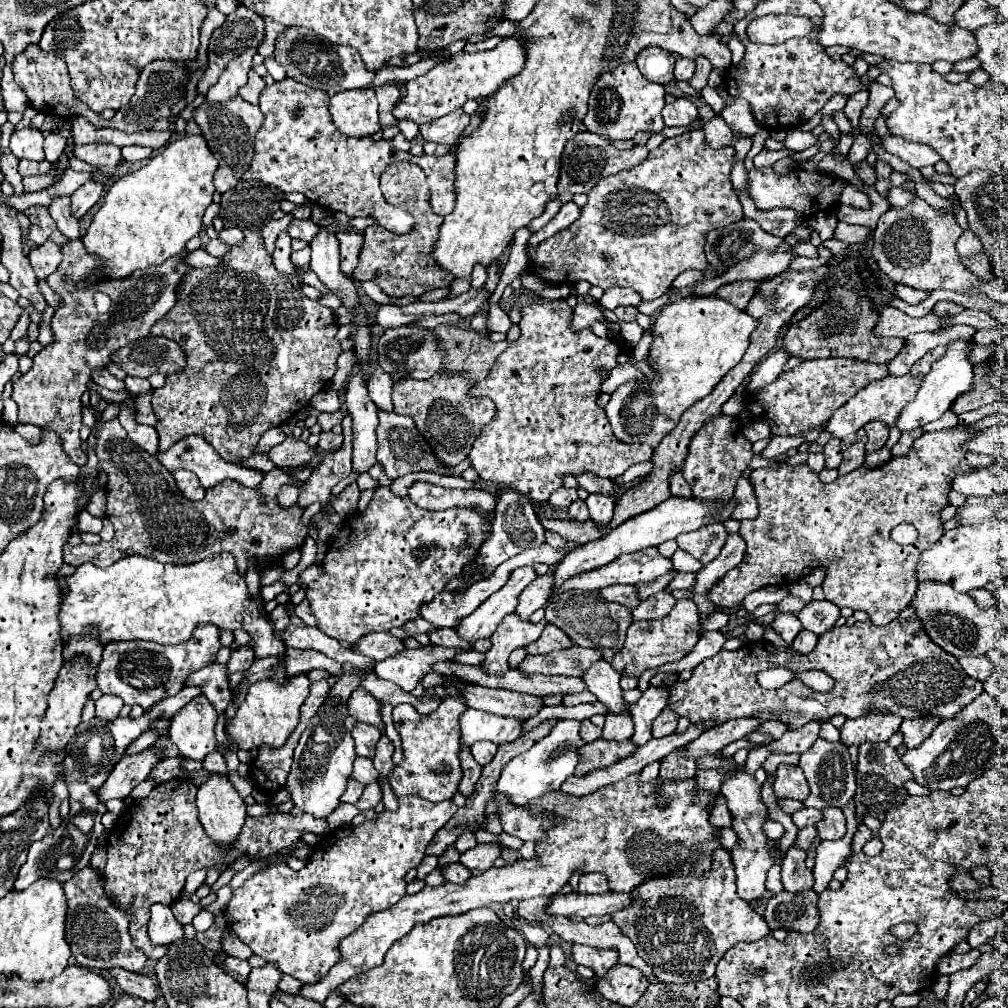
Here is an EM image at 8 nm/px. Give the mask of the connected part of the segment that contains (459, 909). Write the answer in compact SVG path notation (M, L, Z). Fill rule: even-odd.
M638 775L626 777L624 781L618 781L616 785L608 785L604 789L598 789L596 793L590 793L584 797L568 797L566 793L560 793L560 791L548 793L548 795L532 801L530 809L532 811L556 811L558 815L566 817L566 823L552 829L552 833L548 833L548 841L536 843L536 855L538 855L536 861L520 861L514 865L506 865L502 869L492 867L478 877L470 877L462 885L444 883L438 887L424 887L422 891L418 891L414 895L404 895L390 909L384 909L380 913L372 913L368 917L368 921L364 921L354 933L350 933L348 937L344 937L344 941L340 941L338 951L340 951L342 959L328 971L328 975L316 983L302 985L298 995L312 999L316 1003L324 1003L328 993L336 991L338 985L342 985L346 979L380 965L384 959L384 953L390 949L390 945L394 941L398 941L400 937L404 937L416 923L428 923L436 917L460 915L460 913L480 909L480 907L504 905L512 899L530 899L530 897L540 897L540 895L550 897L552 893L558 893L562 889L562 885L570 879L570 873L576 869L582 869L584 873L592 873L592 871L604 873L608 879L610 890L618 893L630 893L646 877L654 877L654 875L676 873L676 871L680 871L680 873L690 873L690 871L702 873L710 865L712 849L720 847L720 843L712 837L716 827L712 827L708 823L710 813L708 813L706 805L712 807L712 801L714 801L714 793L696 789L694 779L680 781L680 783L652 781L644 787L640 787Z

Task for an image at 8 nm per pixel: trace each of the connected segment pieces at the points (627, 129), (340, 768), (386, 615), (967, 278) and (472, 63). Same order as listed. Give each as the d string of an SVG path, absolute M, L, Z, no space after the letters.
M636 61L622 63L616 69L596 77L596 83L590 89L584 125L588 131L608 135L610 139L632 139L638 131L660 132L666 127L660 115L666 105L664 95L664 85L644 79Z
M322 705L296 745L284 789L290 793L290 801L298 809L316 819L326 819L338 807L340 795L346 791L352 763L356 759L354 741L350 737L352 725L356 725L356 721L348 717L346 705Z
M378 487L366 513L356 513L344 519L340 535L328 547L324 557L326 573L308 585L308 601L314 617L318 619L318 629L328 637L338 641L358 641L370 631L388 631L392 627L404 625L404 621L416 617L420 603L428 603L444 585L460 573L460 565L476 553L484 539L488 539L490 525L480 525L480 513L466 509L448 511L424 511L412 505L408 497L396 497L388 487Z
M914 197L906 207L890 207L878 221L876 229L874 229L874 247L872 247L872 255L878 263L878 267L896 283L914 287L914 289L926 289L926 291L934 291L934 289L950 289L956 293L966 293L966 295L982 295L978 285L982 283L980 277L976 277L968 267L962 265L962 259L956 253L956 241L962 235L960 225L956 223L956 217L952 211L942 211L942 209L934 209L932 205L928 205L924 199Z
M504 37L502 43L492 51L452 55L446 63L432 67L426 75L408 81L406 95L398 99L398 103L392 107L392 115L396 119L410 119L416 125L430 125L432 121L462 107L468 99L478 101L482 97L494 95L496 89L510 77L518 75L520 69L524 69L524 65L526 65L526 49L524 39L520 37Z

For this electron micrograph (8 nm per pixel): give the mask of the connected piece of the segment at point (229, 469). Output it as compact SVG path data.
M192 435L192 437L186 437L184 441L178 441L176 445L172 445L172 449L168 449L164 455L158 455L158 461L168 469L168 471L176 471L176 469L188 469L188 471L192 471L198 479L200 479L200 483L202 483L202 487L212 487L212 485L216 485L216 483L222 483L222 481L236 481L236 483L240 483L240 485L244 485L244 487L254 487L256 489L256 485L260 485L260 481L262 481L262 477L264 477L264 473L260 471L260 469L252 469L252 467L244 467L244 465L236 465L236 463L228 463L228 461L224 461L214 449L212 449L212 445L208 445L202 437L198 437L198 435Z

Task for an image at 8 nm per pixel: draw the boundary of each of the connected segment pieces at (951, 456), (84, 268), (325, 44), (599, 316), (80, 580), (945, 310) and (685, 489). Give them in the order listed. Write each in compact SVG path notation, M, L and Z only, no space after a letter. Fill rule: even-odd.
M964 427L944 429L924 433L914 441L906 457L892 457L888 463L876 469L860 467L848 475L840 475L834 483L820 483L818 475L808 469L808 465L786 465L776 463L764 469L754 469L750 481L756 481L754 493L758 499L760 515L754 521L742 521L740 535L746 539L746 553L736 569L730 569L720 581L708 589L706 597L722 607L736 607L742 599L766 585L788 585L806 577L816 567L826 567L824 595L838 607L850 607L854 611L862 609L870 615L874 625L888 625L898 617L898 613L912 601L916 593L916 567L926 549L930 549L938 537L944 533L940 523L940 509L948 505L950 475L954 471L968 471L974 467L1000 463L996 457L974 455L956 449L960 441L974 431ZM898 523L912 523L918 529L918 539L912 545L898 545L892 541L890 531Z
M80 239L68 241L60 251L62 261L58 269L46 279L52 291L62 299L62 305L54 311L52 317L54 341L44 345L42 351L34 355L32 369L14 383L12 399L18 405L20 423L34 423L38 427L48 427L56 431L64 441L64 451L70 455L70 459L76 465L84 467L88 457L84 451L80 451L80 397L92 379L92 371L106 367L110 363L110 355L126 343L134 343L136 339L146 337L152 325L176 305L176 285L180 283L180 277L190 271L190 265L186 265L188 251L184 249L180 255L168 259L164 265L152 265L122 279L104 279L88 285L88 279L94 275L96 265L100 265L98 257L86 253ZM68 279L74 283L72 291L66 289ZM94 291L110 295L112 307L108 313L96 311Z
M288 27L276 37L274 59L286 69L288 77L308 87L324 89L330 97L346 89L370 87L374 79L374 73L368 73L368 69L364 69L364 63L360 59L360 53L356 53L356 49L330 43L304 27Z
M578 303L574 307L574 319L572 319L572 327L576 331L580 329L586 329L586 327L592 327L596 321L606 321L611 326L614 334L620 333L619 325L613 323L602 313L602 307L600 305L592 305L592 303Z
M130 555L126 559L120 559L118 563L100 569L92 563L84 563L76 569L74 575L64 577L68 583L68 591L62 593L62 603L60 603L60 637L64 643L68 643L72 637L80 637L86 633L92 633L98 629L98 641L102 645L116 643L116 641L132 641L132 639L142 639L142 641L156 641L162 645L172 645L172 643L182 643L192 637L192 631L200 623L214 623L220 629L244 629L250 633L250 645L256 654L257 659L262 657L278 657L280 663L274 665L274 675L270 681L276 681L280 685L286 685L290 677L286 675L286 647L276 641L274 629L266 621L266 617L260 615L260 603L254 601L248 595L244 577L236 573L236 561L232 555L216 555L206 561L198 561L192 565L164 565L154 559L146 559L142 555Z
M938 301L934 307L934 313L942 313L942 315L958 315L962 311L964 311L964 307L954 301Z
M672 471L672 475L670 475L670 491L672 491L672 495L678 495L678 497L692 497L692 487L684 481L680 471Z

